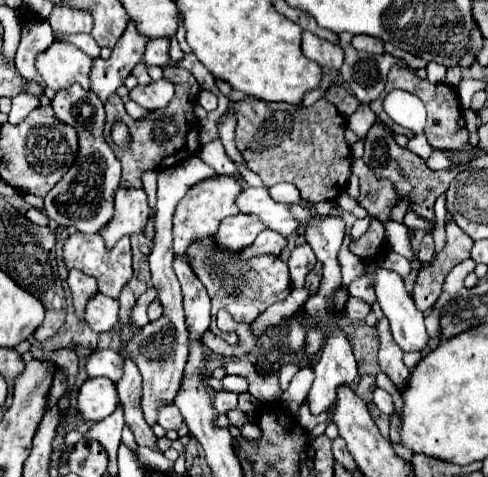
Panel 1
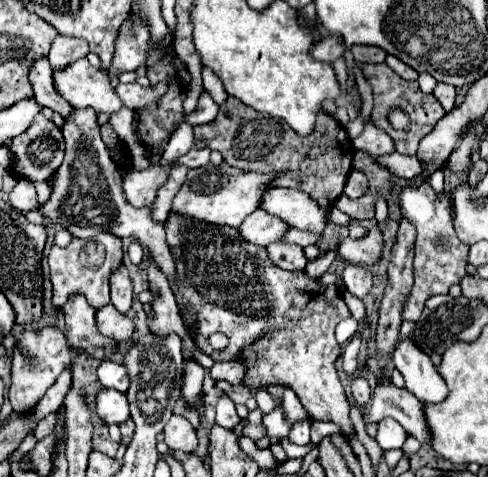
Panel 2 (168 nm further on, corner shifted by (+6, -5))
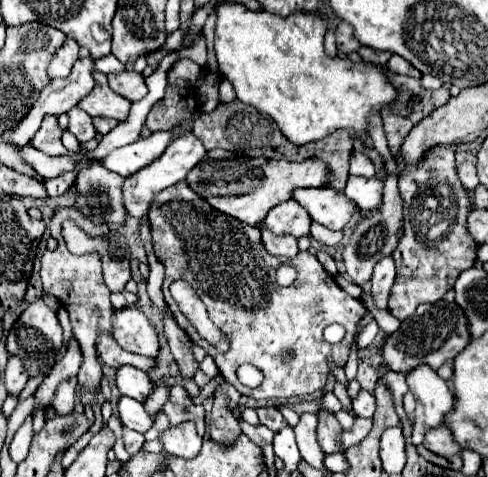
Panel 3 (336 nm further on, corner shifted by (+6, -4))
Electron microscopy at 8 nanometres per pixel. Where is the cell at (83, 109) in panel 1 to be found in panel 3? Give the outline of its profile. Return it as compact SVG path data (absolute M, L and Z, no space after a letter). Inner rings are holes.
M80 147L76 153L76 163L74 167L80 167L82 163L86 163L84 167L80 167L78 175L76 175L76 181L72 185L72 207L78 207L80 213L86 217L86 219L92 219L94 225L100 225L100 223L106 223L106 225L124 225L126 219L128 219L128 211L124 207L124 197L122 197L122 185L124 185L124 177L118 175L118 173L112 173L108 171L100 159L94 159L94 157L88 157L88 151L84 147Z

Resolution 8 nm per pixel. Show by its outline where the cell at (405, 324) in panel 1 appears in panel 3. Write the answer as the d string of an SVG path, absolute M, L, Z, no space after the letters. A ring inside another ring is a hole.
M420 365L416 371L410 371L406 379L412 395L416 397L416 423L412 431L412 443L420 445L424 431L444 421L444 413L452 409L454 397L448 383L440 379L432 367Z

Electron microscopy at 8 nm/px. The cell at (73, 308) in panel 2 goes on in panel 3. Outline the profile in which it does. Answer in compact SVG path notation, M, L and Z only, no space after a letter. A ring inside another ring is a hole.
M98 335L98 341L96 341L96 355L102 363L110 365L110 367L120 367L120 365L132 365L132 367L138 367L142 371L148 371L154 367L154 359L150 357L140 357L136 353L128 353L124 351L116 341L114 337L110 335Z

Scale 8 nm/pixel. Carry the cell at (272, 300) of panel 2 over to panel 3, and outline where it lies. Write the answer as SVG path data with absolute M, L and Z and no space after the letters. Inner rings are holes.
M180 181L154 197L150 213L150 227L154 239L154 253L164 265L164 299L172 311L178 309L168 287L184 279L192 285L198 297L204 301L210 319L230 339L230 351L220 355L210 343L202 341L198 333L192 333L192 341L198 343L216 361L226 383L234 385L242 395L252 399L290 399L304 397L308 391L322 391L332 369L328 361L346 365L348 349L354 339L354 329L366 307L360 299L346 295L336 279L326 273L316 255L302 251L288 259L288 265L296 267L298 277L292 285L280 287L276 283L276 267L284 259L272 257L260 239L260 229L240 223L216 209L212 209L202 197L198 197L186 181ZM338 323L346 329L340 343L328 343L322 331ZM244 363L258 367L264 381L252 389L240 383L236 369Z

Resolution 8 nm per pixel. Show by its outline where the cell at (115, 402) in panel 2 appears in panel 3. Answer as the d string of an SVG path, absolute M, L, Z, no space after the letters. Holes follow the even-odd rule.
M120 397L118 403L116 403L116 411L118 411L118 415L120 415L124 427L128 427L128 429L146 433L146 431L152 427L152 421L154 421L154 419L146 415L142 403L136 401L136 399Z

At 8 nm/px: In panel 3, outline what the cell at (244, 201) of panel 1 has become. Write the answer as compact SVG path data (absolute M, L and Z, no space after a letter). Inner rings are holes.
M326 187L296 189L292 191L292 199L298 201L308 211L314 223L320 223L332 231L342 229L356 211L352 201L342 191Z

